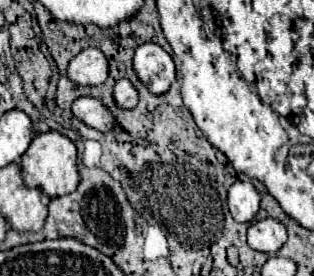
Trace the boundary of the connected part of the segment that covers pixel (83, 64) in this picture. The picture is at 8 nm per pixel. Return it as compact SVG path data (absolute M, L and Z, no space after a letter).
M83 48L71 62L67 76L77 82L79 86L93 86L103 84L109 74L109 62L99 48Z

